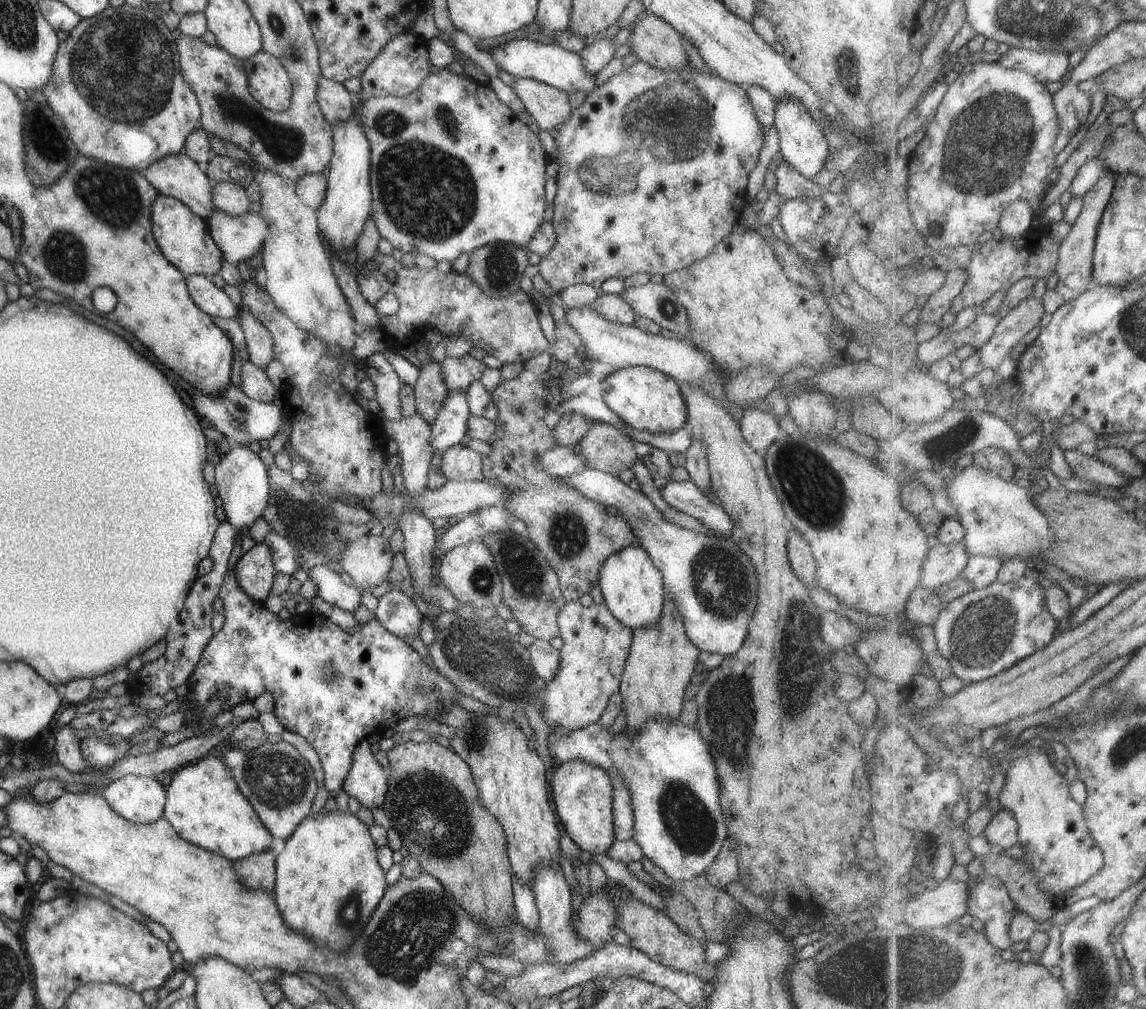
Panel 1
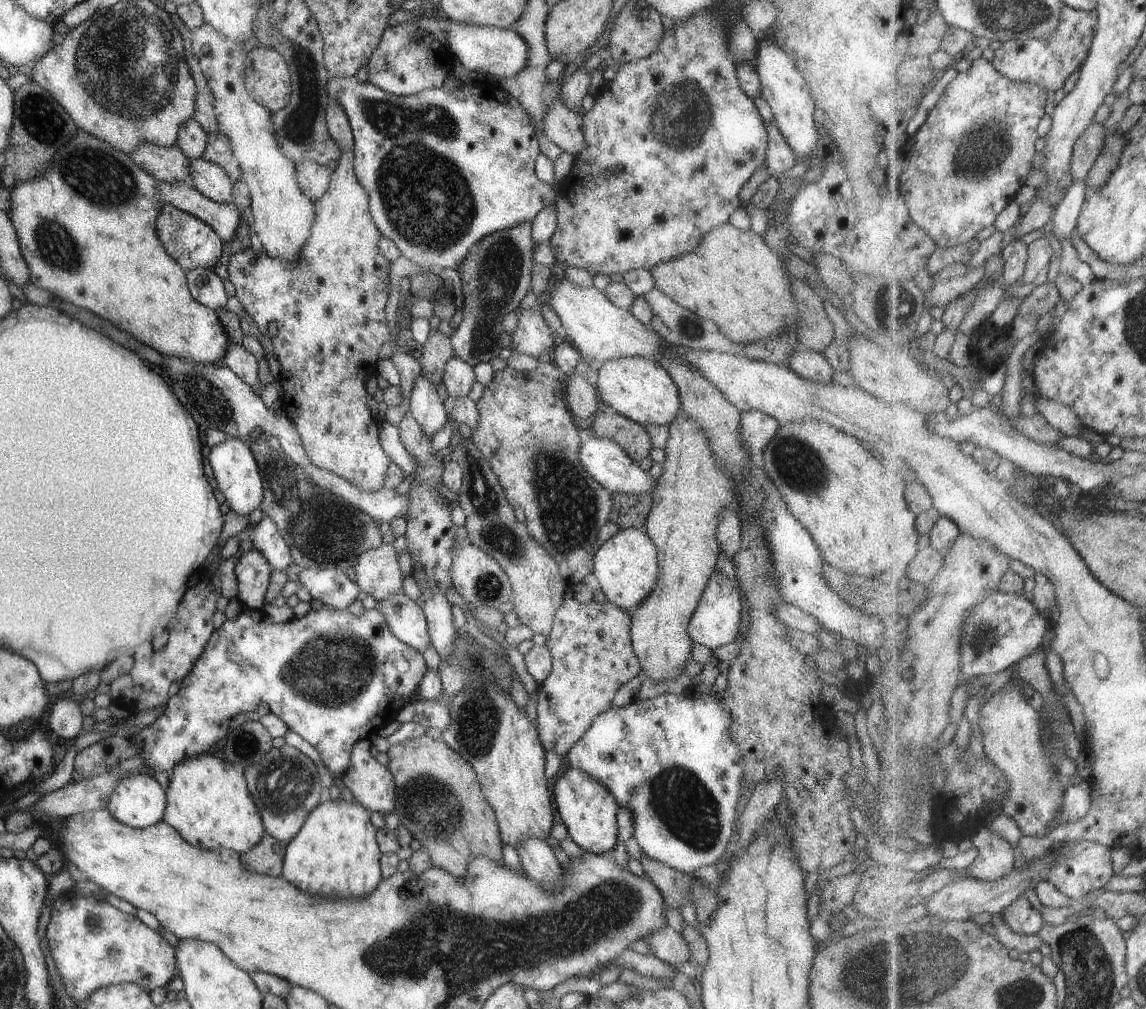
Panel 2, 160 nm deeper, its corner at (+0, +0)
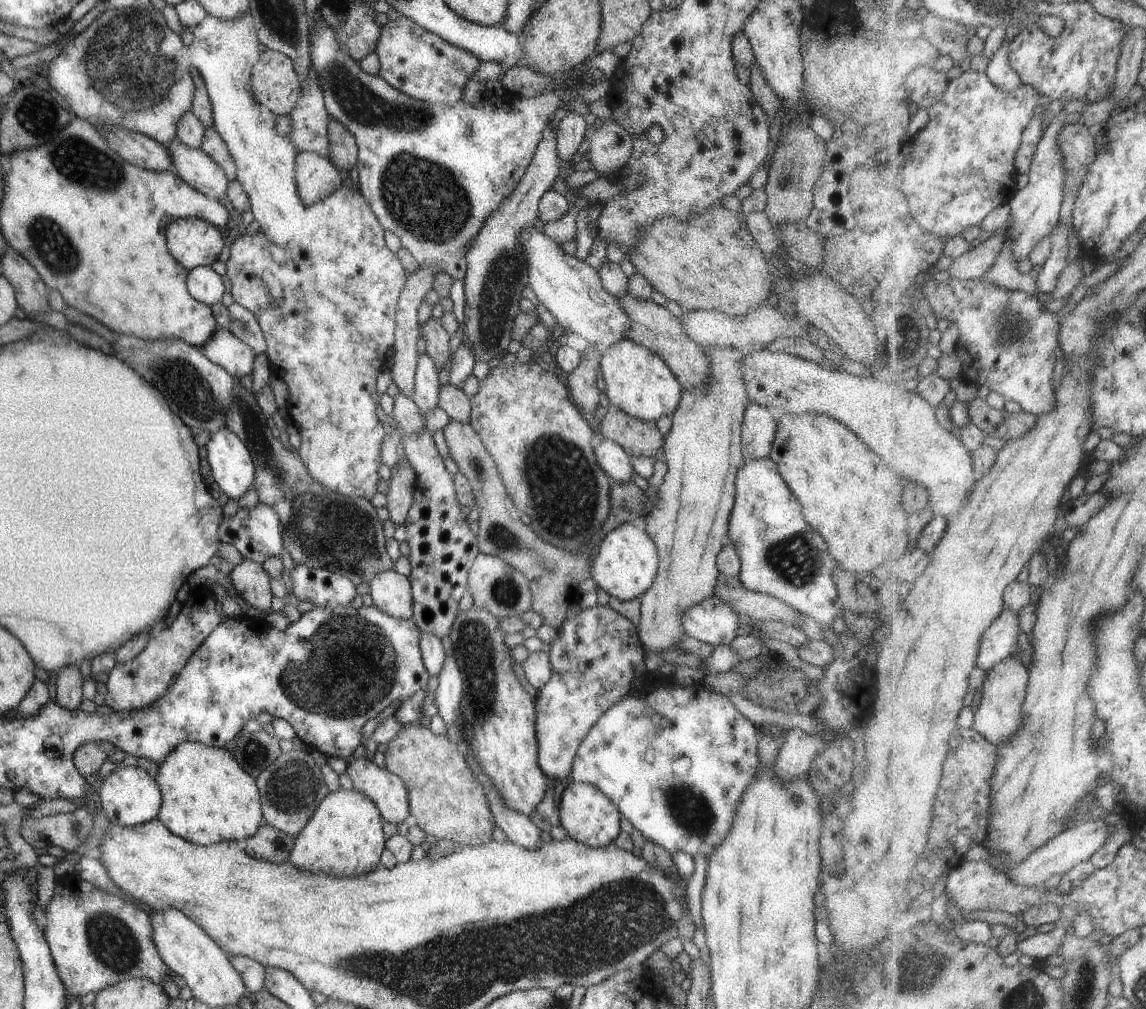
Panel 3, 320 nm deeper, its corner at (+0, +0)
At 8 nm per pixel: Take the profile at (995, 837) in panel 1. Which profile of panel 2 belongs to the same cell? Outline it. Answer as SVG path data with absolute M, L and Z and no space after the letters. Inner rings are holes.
M987 828L980 829L973 838L973 845L978 848L975 861L966 869L965 878L978 881L996 881L1007 876L1015 869L1015 844L1009 844L1009 840L1001 838L996 832L989 832Z

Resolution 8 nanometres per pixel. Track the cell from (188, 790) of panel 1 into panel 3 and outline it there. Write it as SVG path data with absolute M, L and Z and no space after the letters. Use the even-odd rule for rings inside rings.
M185 741L165 755L163 762L158 764L154 781L160 788L161 802L156 817L161 824L173 834L189 840L193 844L210 845L221 840L237 840L242 844L251 836L257 827L263 824L260 807L260 794L254 778L251 778L231 756L231 753L221 748L213 748L198 742Z

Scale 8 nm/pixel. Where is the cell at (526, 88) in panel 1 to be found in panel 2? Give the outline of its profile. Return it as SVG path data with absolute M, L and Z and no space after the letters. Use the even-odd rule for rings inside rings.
M556 98L546 107L543 117L543 134L551 140L562 152L576 155L586 147L586 140L582 131L581 113L571 111L562 101Z

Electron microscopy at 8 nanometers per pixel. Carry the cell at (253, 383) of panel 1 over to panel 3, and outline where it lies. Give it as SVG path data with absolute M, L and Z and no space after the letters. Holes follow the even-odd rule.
M217 326L198 350L207 360L237 378L250 373L255 360L255 354L249 346L237 340L226 328Z

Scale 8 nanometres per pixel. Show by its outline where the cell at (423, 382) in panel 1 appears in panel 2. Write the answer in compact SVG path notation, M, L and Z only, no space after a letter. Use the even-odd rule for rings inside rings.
M431 331L428 339L422 344L422 355L419 358L420 374L425 375L435 386L442 382L443 365L452 355L450 336L440 331Z

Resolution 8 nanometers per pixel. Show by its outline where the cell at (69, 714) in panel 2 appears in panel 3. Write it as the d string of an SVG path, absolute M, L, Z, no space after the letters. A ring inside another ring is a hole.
M79 663L61 667L52 676L56 685L55 704L69 712L79 708L82 701L81 684L83 677L78 671Z

